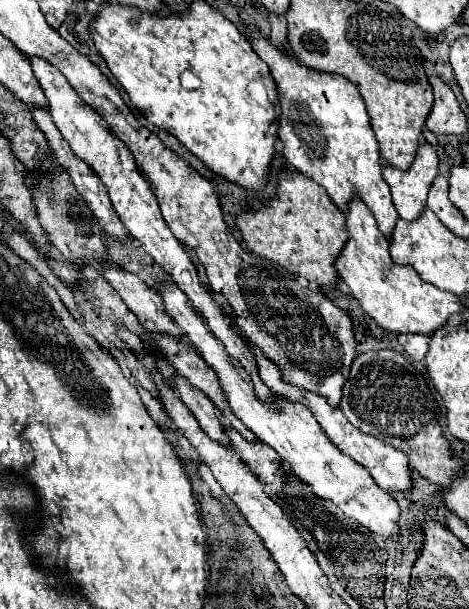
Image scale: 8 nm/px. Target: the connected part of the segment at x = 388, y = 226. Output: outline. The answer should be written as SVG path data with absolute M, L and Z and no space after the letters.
M248 24L248 40L254 52L270 66L270 74L276 82L280 102L278 138L290 166L326 188L342 212L346 212L346 204L354 194L360 196L376 216L380 232L390 240L398 214L392 204L390 188L382 178L378 142L356 86L340 74L308 70L292 52L276 48L258 26Z

